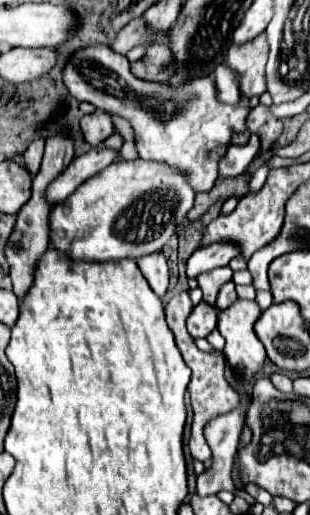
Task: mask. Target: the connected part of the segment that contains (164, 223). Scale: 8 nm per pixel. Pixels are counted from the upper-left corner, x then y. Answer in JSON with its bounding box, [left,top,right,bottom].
[46,146,194,262]

